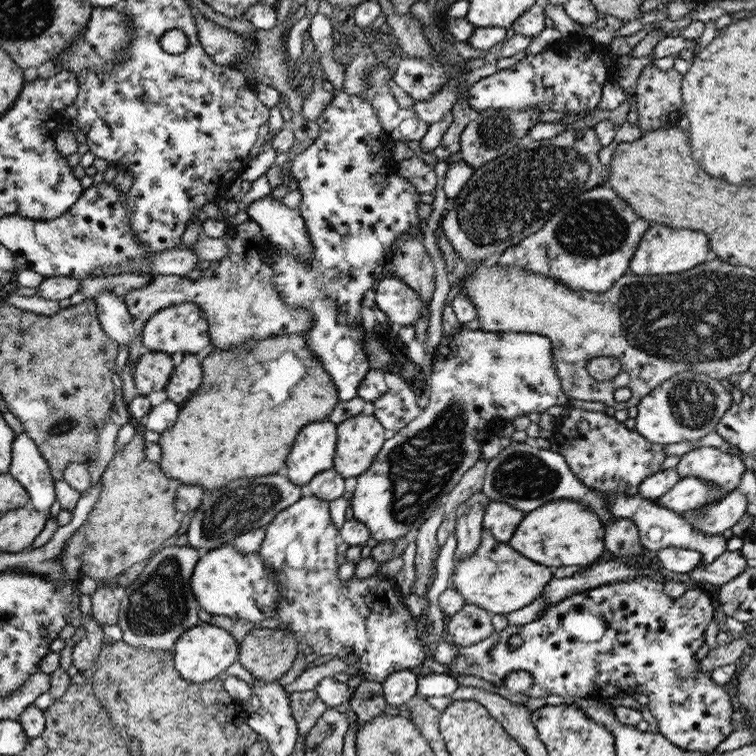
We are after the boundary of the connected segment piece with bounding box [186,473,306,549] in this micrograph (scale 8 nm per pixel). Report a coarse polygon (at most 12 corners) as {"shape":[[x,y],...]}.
{"shape":[[285,473],[208,492],[188,547],[232,544],[306,494]]}

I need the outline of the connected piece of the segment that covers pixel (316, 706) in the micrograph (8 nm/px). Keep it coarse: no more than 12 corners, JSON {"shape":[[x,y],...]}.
{"shape":[[315,690],[292,691],[298,734],[307,734],[328,708]]}

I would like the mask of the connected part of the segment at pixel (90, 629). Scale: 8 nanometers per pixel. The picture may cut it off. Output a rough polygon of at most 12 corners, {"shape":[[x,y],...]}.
{"shape":[[91,613],[82,614],[86,635],[73,647],[73,664],[94,667],[105,634]]}

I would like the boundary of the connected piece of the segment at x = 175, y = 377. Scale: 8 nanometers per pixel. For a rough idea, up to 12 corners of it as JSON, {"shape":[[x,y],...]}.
{"shape":[[188,353],[174,367],[165,391],[181,406],[202,381],[201,363]]}

